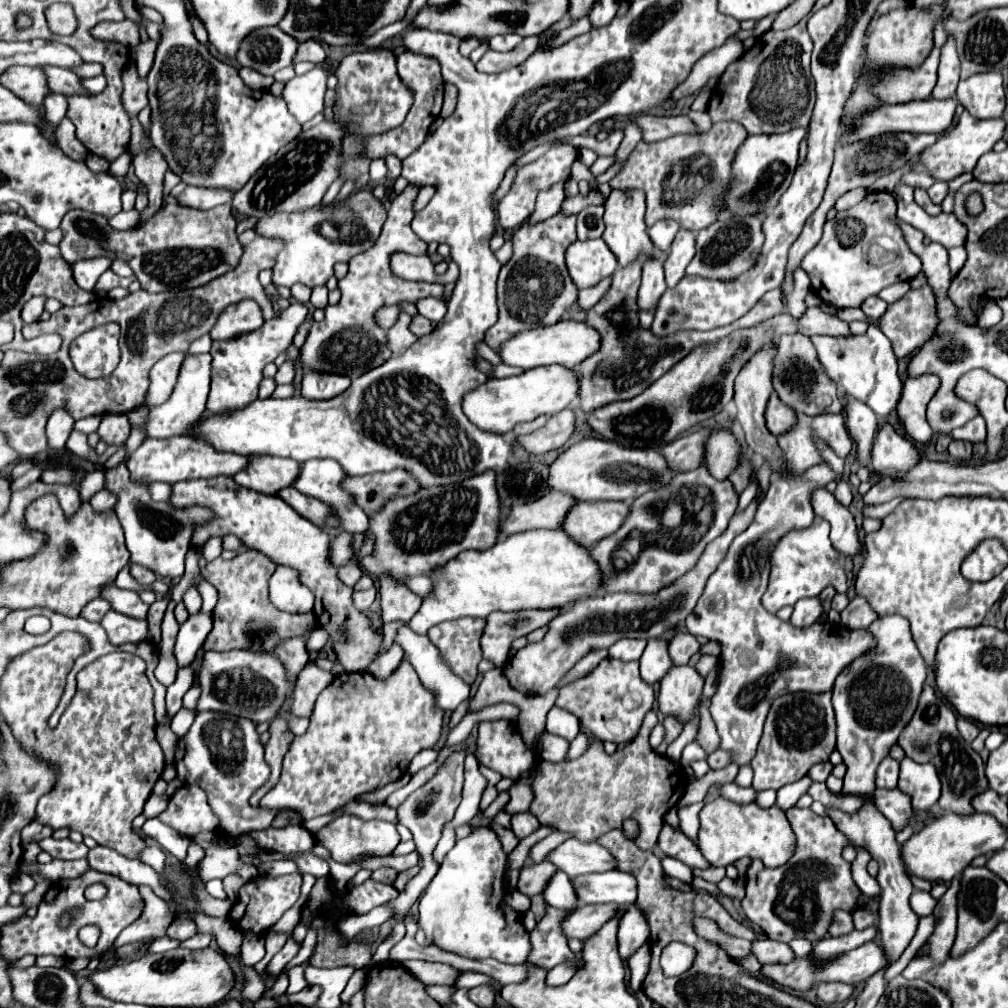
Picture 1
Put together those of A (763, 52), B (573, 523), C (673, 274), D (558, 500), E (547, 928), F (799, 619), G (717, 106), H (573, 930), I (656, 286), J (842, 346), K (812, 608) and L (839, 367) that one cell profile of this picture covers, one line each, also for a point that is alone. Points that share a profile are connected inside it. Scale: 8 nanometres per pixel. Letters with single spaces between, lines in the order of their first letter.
A G
B
C
D
E
F K
H
I
J L

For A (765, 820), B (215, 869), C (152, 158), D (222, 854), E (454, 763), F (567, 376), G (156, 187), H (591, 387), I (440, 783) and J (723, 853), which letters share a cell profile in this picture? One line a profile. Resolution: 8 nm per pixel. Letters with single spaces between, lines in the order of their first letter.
A J
B D
C G
E I
F
H

